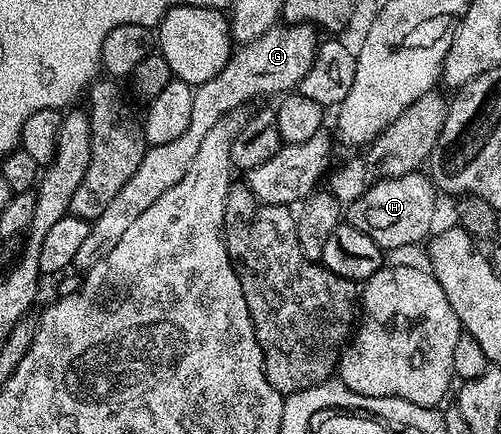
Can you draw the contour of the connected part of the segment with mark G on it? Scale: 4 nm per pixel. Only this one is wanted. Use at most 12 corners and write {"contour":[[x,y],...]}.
{"contour":[[277,25],[233,50],[193,90],[186,133],[145,150],[122,193],[91,220],[73,264],[122,241],[223,115],[299,85],[317,28]]}

